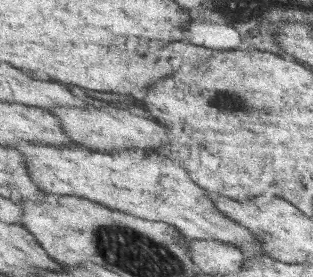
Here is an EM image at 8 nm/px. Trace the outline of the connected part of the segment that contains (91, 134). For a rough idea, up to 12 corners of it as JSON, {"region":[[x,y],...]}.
{"region":[[57,107],[63,131],[99,152],[153,149],[171,131],[113,107]]}

